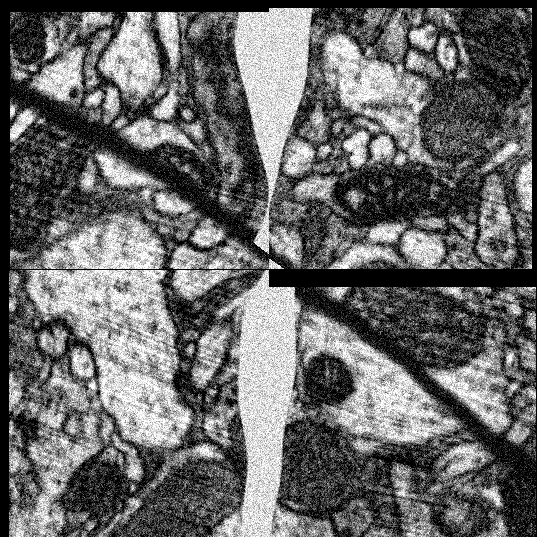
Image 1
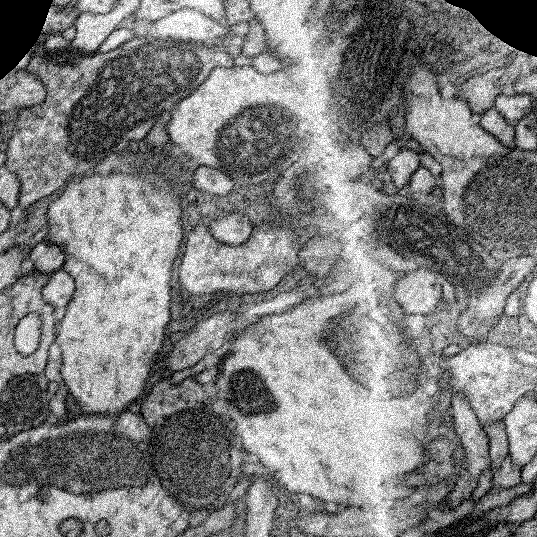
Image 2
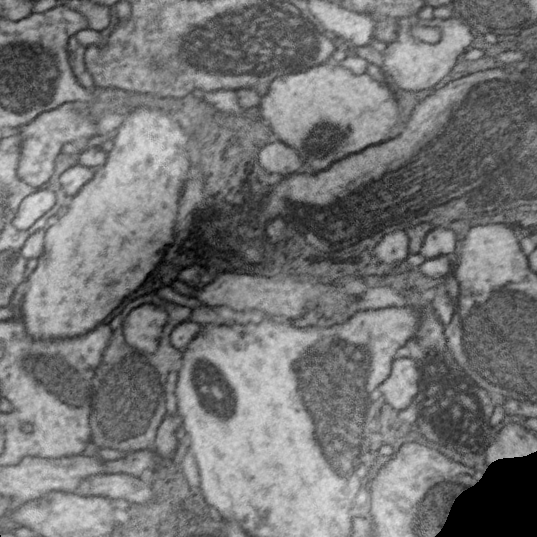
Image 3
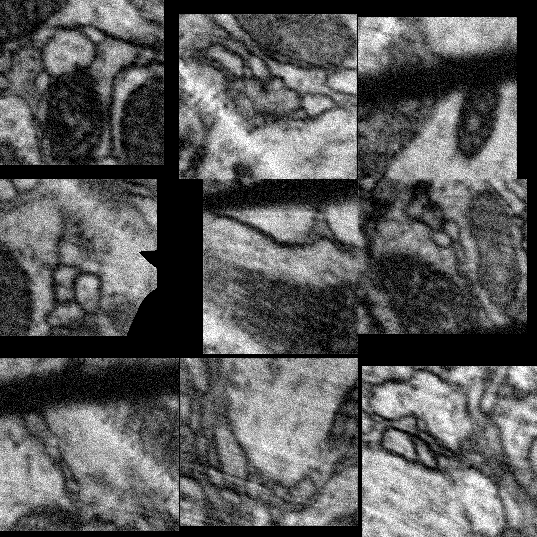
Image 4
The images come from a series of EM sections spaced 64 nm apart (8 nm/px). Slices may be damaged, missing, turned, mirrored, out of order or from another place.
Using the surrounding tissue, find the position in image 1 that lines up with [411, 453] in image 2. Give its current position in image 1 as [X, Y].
[511, 406]

